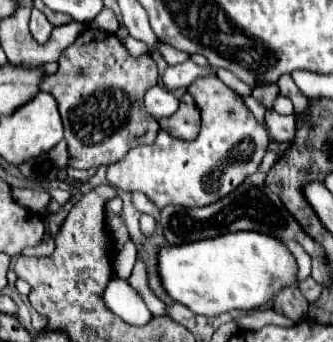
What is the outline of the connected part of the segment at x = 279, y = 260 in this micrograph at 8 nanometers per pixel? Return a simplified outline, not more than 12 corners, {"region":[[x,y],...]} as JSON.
{"region":[[254,230],[158,254],[166,292],[218,316],[296,284],[286,244]]}

